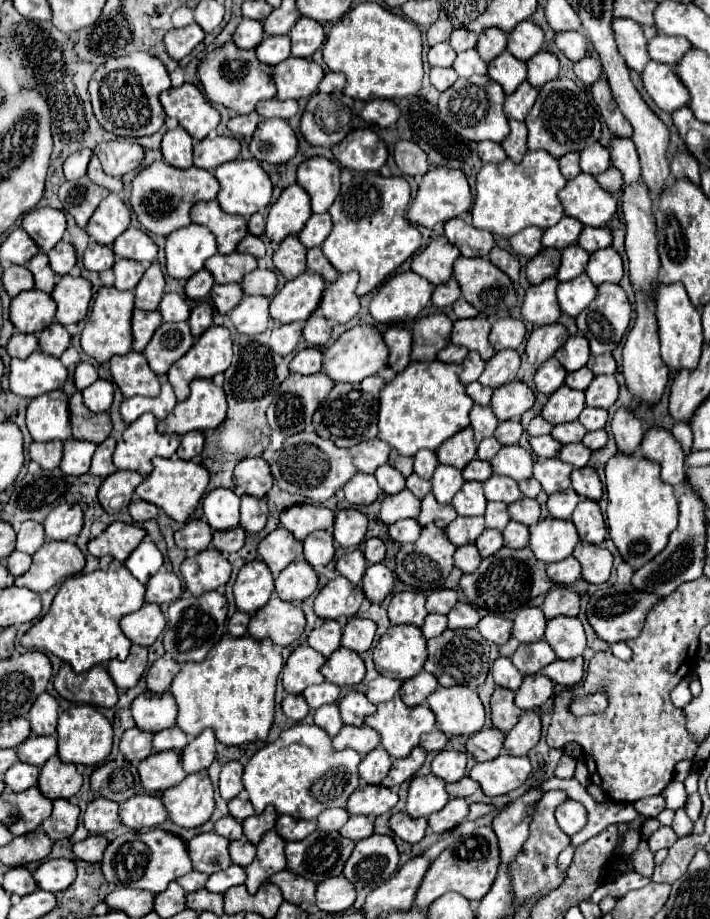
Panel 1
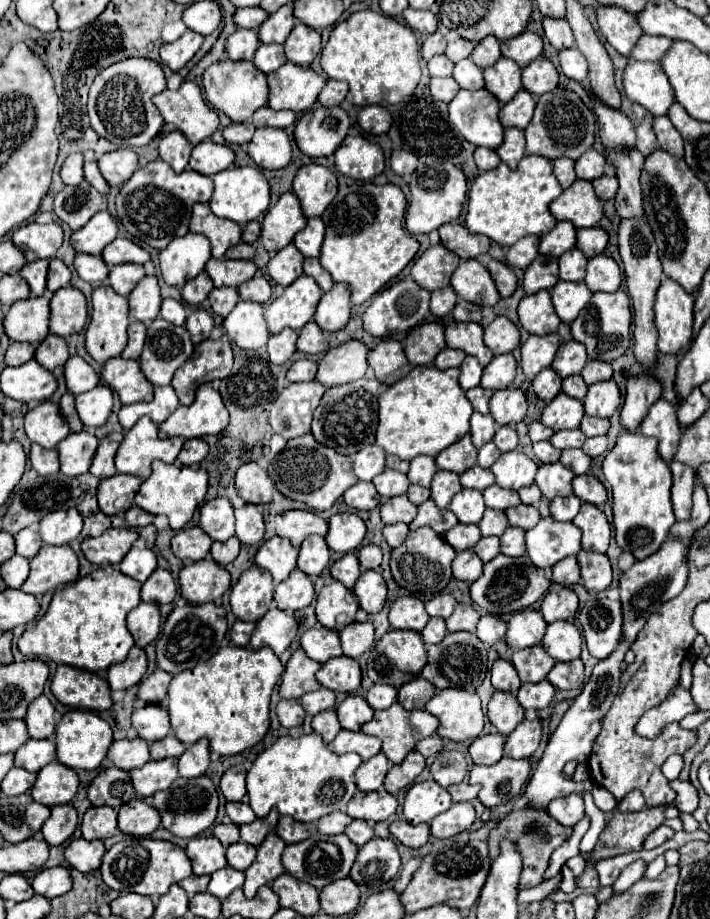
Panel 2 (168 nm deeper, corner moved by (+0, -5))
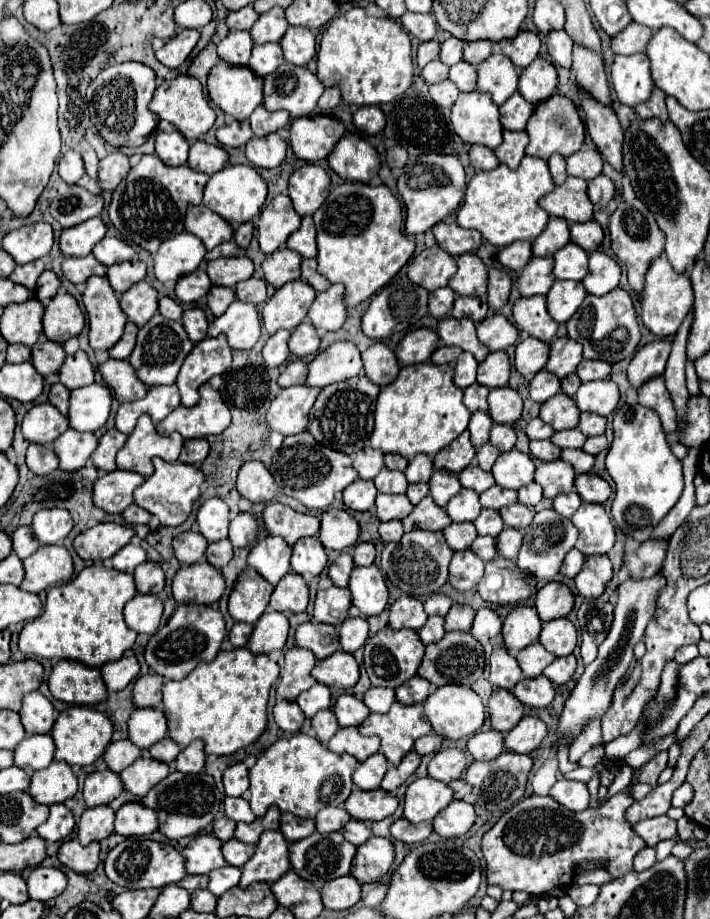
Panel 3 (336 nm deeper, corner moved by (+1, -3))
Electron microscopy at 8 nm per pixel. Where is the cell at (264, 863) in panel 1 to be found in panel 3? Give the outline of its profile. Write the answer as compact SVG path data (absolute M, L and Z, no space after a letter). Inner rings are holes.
M267 831L255 845L255 855L243 865L243 877L239 881L239 887L249 887L255 881L273 883L277 881L285 871L289 871L289 857L287 857L289 843L285 841L283 833L279 831Z

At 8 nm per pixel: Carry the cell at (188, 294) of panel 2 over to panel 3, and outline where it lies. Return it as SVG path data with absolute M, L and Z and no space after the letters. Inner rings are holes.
M199 267L197 271L181 277L177 281L177 287L175 287L175 293L177 293L177 299L183 301L183 303L195 303L199 301L207 291L211 289L211 279L207 277L205 269Z

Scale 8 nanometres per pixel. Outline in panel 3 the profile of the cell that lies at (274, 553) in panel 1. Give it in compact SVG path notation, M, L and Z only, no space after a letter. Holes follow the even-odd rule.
M265 537L249 551L247 563L249 567L257 569L257 573L263 575L271 585L277 585L279 579L291 569L289 559L291 547L281 537Z

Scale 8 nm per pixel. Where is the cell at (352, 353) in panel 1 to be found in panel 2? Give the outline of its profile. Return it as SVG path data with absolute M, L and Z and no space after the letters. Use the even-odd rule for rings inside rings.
M348 341L342 343L336 349L330 349L320 365L318 365L318 373L316 379L328 389L334 385L346 385L350 381L362 379L368 363L366 363L366 355L368 349L364 347L364 343L360 341Z

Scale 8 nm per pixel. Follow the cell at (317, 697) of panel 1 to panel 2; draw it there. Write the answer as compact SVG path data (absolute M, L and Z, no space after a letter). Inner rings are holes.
M320 687L318 691L312 691L312 693L306 693L304 697L300 697L300 705L304 707L306 713L316 715L320 711L328 711L328 709L336 707L336 693Z

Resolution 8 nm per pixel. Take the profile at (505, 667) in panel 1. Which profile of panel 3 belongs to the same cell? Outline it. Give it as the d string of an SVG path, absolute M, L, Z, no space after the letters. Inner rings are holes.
M495 649L489 659L489 681L493 687L497 685L517 685L521 681L521 669L517 661L507 653L507 649Z

